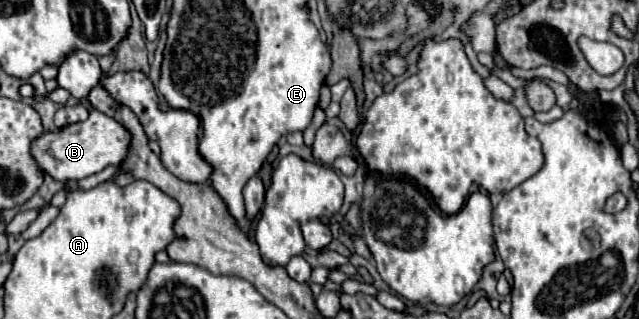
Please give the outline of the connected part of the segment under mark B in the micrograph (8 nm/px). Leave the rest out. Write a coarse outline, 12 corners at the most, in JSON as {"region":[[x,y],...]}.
{"region":[[93,109],[35,139],[31,153],[65,183],[119,165],[131,133]]}

